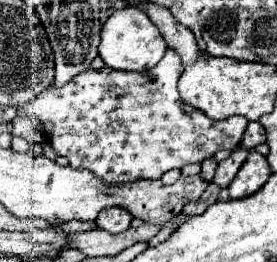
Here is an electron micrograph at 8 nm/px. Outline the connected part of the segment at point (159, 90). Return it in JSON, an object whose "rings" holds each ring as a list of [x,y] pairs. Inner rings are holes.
{"rings":[[[167,49],[163,59],[151,71],[127,73],[115,71],[111,67],[87,69],[61,89],[49,87],[31,103],[19,107],[17,113],[33,115],[35,119],[39,119],[57,155],[67,157],[73,169],[89,169],[107,185],[135,183],[141,179],[161,179],[161,175],[169,169],[181,169],[189,163],[203,163],[221,149],[237,149],[247,127],[247,119],[243,117],[213,121],[203,111],[197,111],[189,103],[183,103],[177,91],[179,75],[181,59],[173,49]]]}

